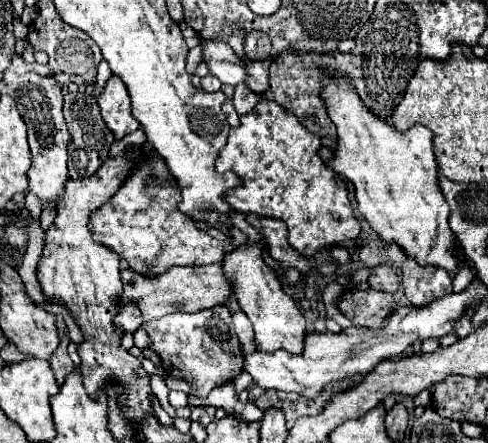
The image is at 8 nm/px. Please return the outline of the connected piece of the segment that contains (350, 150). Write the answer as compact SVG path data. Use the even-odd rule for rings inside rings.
M342 77L324 79L322 85L322 99L338 129L338 147L328 165L354 183L362 217L382 241L396 243L418 265L440 267L454 275L458 269L458 243L448 227L450 207L438 185L438 163L430 129L414 125L414 129L398 133L392 125L366 111L350 81L342 81Z

